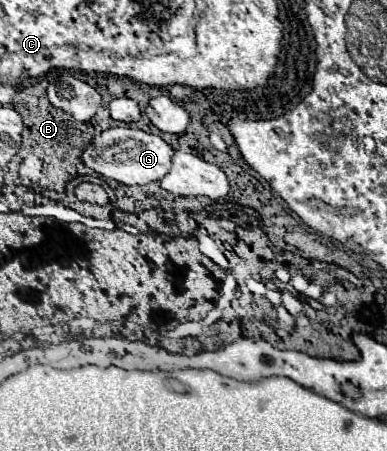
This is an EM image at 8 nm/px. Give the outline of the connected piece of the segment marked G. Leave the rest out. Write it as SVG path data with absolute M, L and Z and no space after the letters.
M117 126L101 132L81 154L81 160L85 166L93 168L95 172L113 178L125 186L135 186L135 184L147 184L153 180L163 180L163 176L171 168L171 156L175 150L161 138L149 132L143 132L139 128L131 126Z

